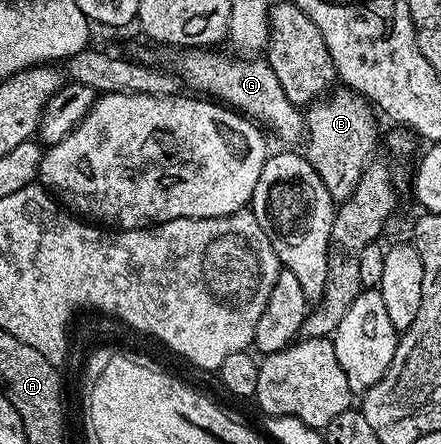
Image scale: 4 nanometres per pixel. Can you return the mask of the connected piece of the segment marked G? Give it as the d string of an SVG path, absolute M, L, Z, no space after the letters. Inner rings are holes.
M188 50L177 62L175 71L185 85L197 88L197 93L207 94L225 105L244 113L261 125L269 124L280 140L296 140L305 135L306 120L301 109L286 98L282 82L264 58L245 58L240 54L223 56L220 50ZM261 120L261 121L260 121ZM264 123L264 124L263 124Z

